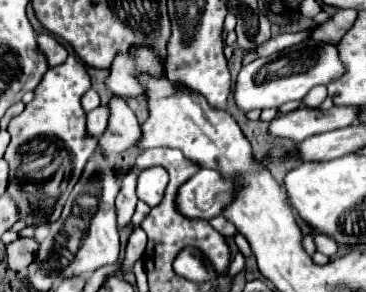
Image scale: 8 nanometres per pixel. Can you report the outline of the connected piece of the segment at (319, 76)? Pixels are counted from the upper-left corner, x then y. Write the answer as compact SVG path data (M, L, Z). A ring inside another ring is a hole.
M308 39L300 45L292 45L270 57L258 57L252 63L244 65L238 73L236 85L232 89L232 97L236 107L244 113L252 109L280 107L286 101L300 101L314 85L328 85L332 79L340 77L342 73L344 67L338 61L336 47Z

